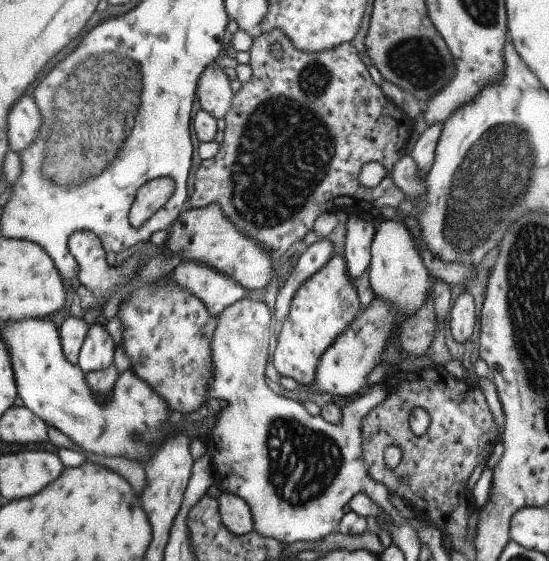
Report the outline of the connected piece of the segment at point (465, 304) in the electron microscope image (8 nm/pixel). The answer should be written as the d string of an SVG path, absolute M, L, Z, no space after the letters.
M462 291L452 302L452 308L448 311L448 326L456 343L465 343L472 333L476 322L474 314L474 300L467 291Z

